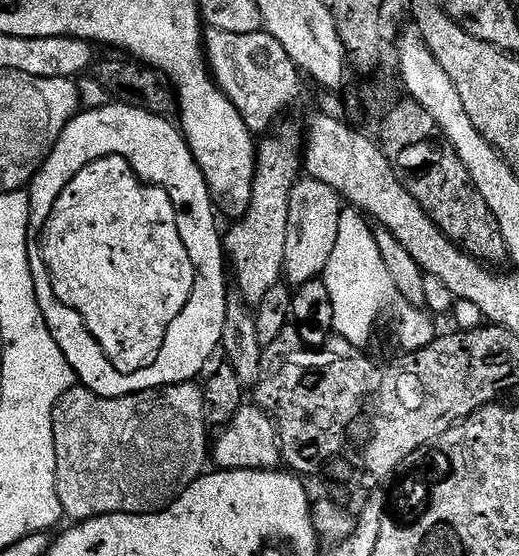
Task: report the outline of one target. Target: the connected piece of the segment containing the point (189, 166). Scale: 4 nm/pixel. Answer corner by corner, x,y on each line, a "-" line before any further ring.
110,103
100,109
80,111
63,128
61,135
55,140
55,146
48,153
41,168
35,172
29,186
31,218
27,243
28,246
35,247
42,242
43,228
53,211
53,203
57,203
61,191
65,191
77,171
106,157
108,153
121,155
130,163
141,181
146,181
148,185
160,185
167,192
177,215
177,231
181,231
185,251
189,251
189,259
193,259
195,289
191,292
189,303
185,303
181,315
177,315
177,319
169,323
165,343
157,351
156,358
133,374
122,374
113,367
97,339
93,339
89,327
85,327
81,315
77,315
77,311
57,299
57,291
53,291
47,266
42,260
32,260
31,274
41,315
45,315
45,323
53,339
57,339
57,347
61,347
65,359
69,359
69,367
73,367
78,384
99,397
124,397
146,389
160,389
166,385
195,381
198,373
210,363
211,356
217,353
223,343
229,292
225,241
221,236
221,229
219,233
215,226
217,210
203,173
199,170
182,132
169,122
167,117
158,117
155,113
141,111
122,103

